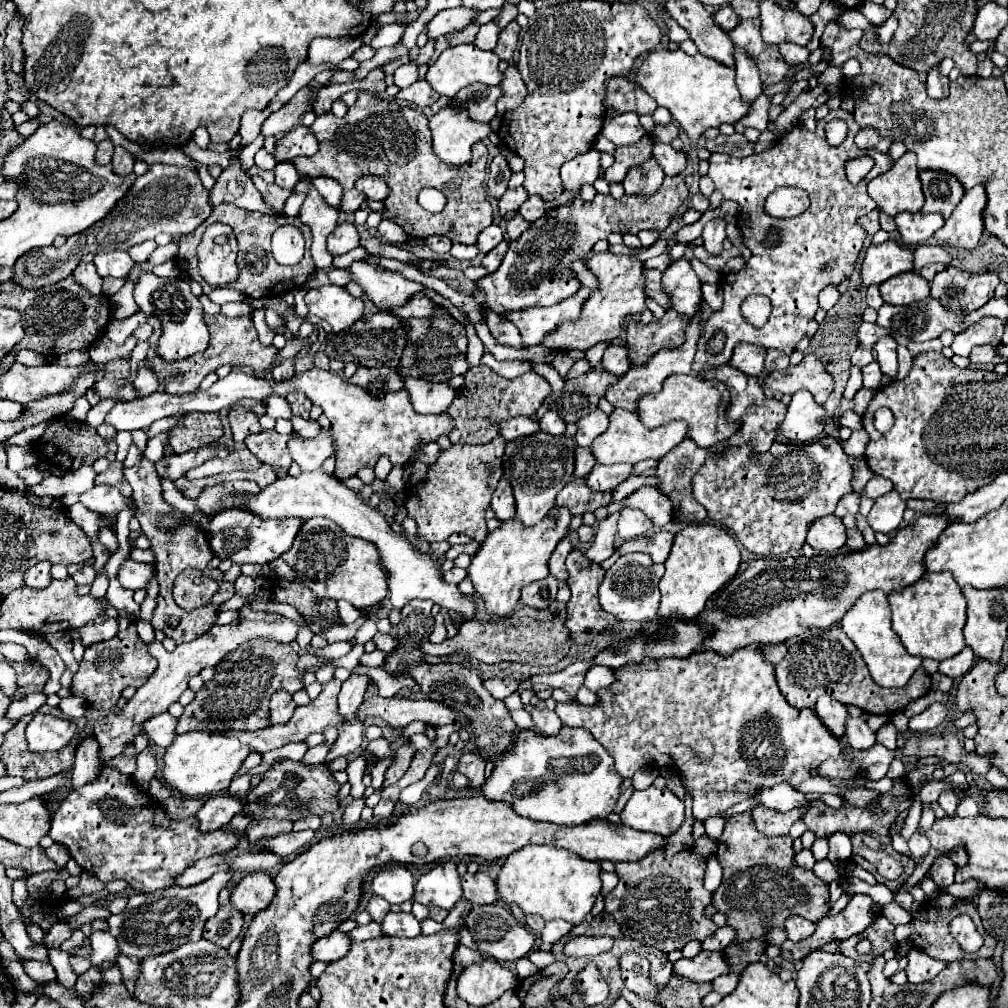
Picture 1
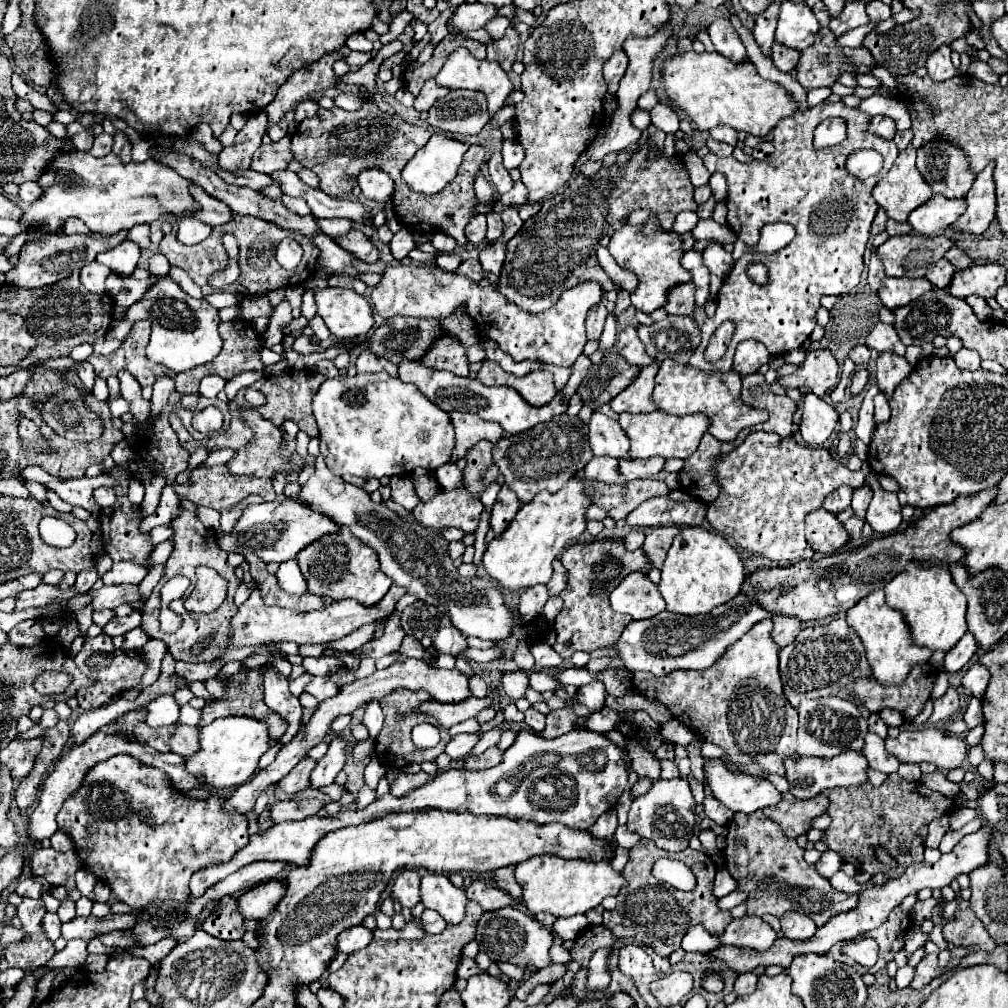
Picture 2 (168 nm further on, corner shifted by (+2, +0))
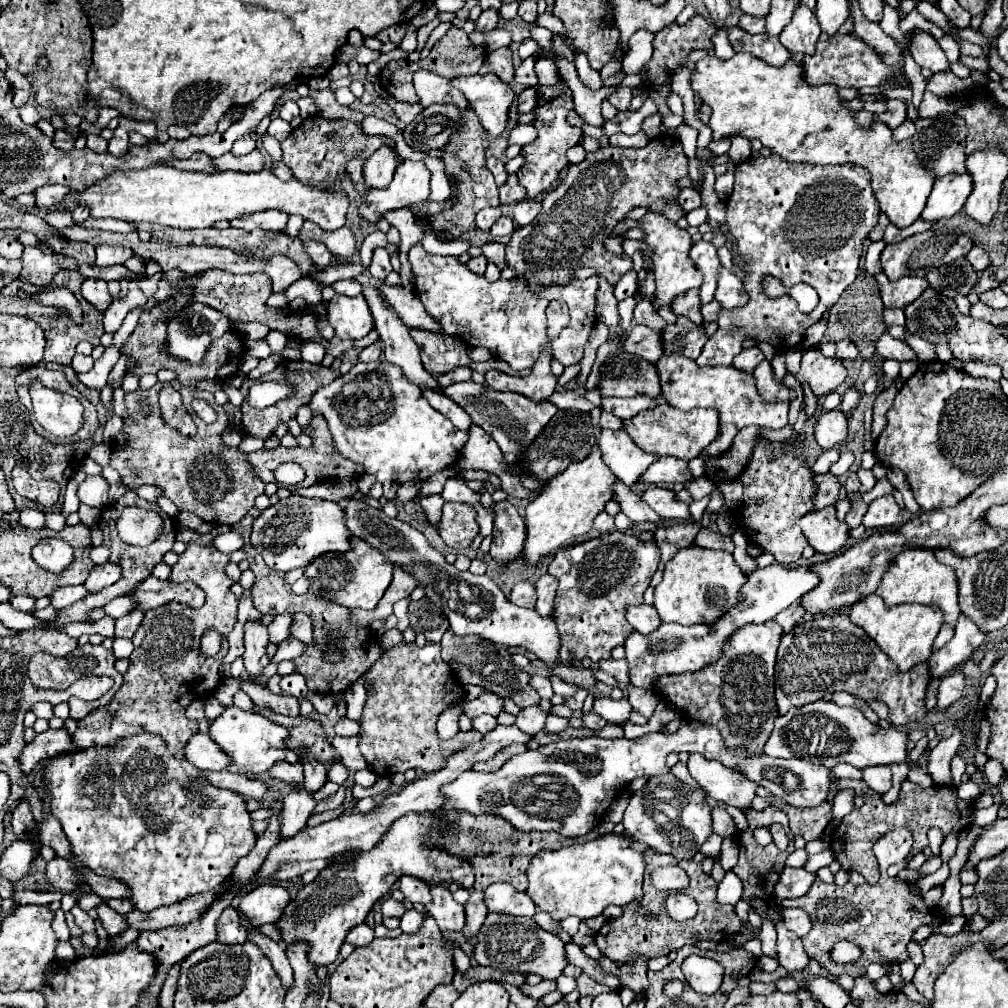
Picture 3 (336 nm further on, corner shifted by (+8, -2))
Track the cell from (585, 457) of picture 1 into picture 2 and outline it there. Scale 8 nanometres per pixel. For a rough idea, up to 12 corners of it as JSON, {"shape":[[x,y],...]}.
{"shape":[[592,456],[584,468],[586,478],[606,484],[624,484],[618,460]]}

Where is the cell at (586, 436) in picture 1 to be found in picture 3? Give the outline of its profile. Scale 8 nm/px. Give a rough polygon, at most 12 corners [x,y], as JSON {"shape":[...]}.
{"shape":[[600,430],[608,468],[630,488],[656,454],[640,450],[626,432]]}

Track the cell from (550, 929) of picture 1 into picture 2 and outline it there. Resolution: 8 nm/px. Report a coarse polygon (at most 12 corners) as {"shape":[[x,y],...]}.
{"shape":[[586,916],[556,918],[552,934],[576,940],[588,926]]}

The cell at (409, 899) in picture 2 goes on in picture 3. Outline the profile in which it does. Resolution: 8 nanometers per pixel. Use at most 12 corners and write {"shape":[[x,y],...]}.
{"shape":[[414,876],[400,878],[410,902],[432,902],[430,886]]}

